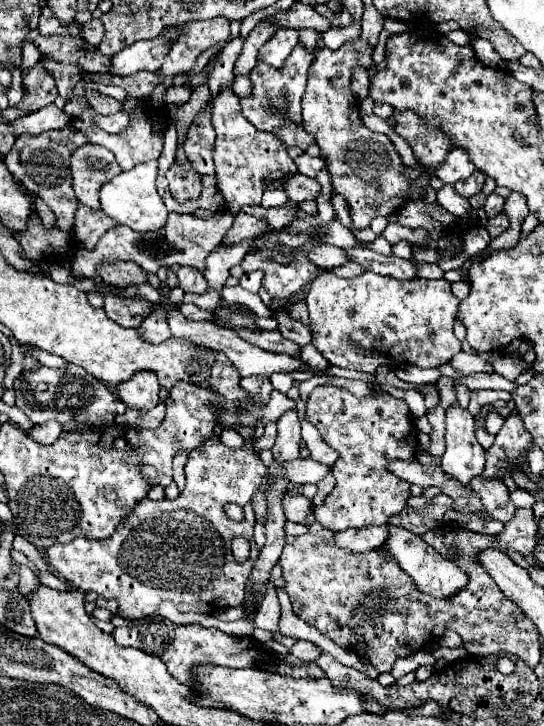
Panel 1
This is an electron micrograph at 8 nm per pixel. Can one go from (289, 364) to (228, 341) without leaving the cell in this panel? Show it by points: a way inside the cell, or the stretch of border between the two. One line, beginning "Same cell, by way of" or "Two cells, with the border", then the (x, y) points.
Same cell, by way of (248, 352)

